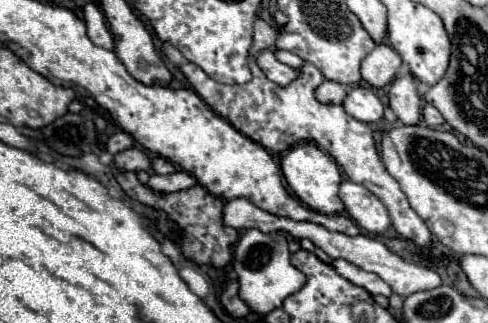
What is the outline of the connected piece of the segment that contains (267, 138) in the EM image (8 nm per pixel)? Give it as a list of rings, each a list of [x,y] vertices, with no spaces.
[[[163,43],[161,49],[169,57],[169,61],[175,63],[183,71],[183,75],[189,79],[189,83],[201,95],[201,99],[205,99],[205,103],[209,103],[209,107],[213,107],[213,111],[217,111],[217,115],[221,115],[223,119],[233,123],[233,127],[237,127],[243,135],[247,135],[255,143],[261,143],[265,149],[269,149],[273,153],[283,153],[287,149],[295,147],[299,141],[317,143],[319,149],[327,151],[343,167],[345,175],[351,181],[365,185],[371,193],[375,193],[385,203],[385,207],[389,209],[393,227],[401,237],[415,241],[415,245],[421,249],[431,245],[431,231],[427,229],[423,219],[411,209],[399,183],[383,167],[379,153],[375,151],[373,133],[371,133],[369,125],[347,115],[343,105],[317,101],[315,89],[325,79],[313,63],[305,61],[301,67],[297,67],[297,77],[285,87],[267,79],[259,67],[253,69],[253,79],[249,83],[221,85],[221,83],[213,81],[207,73],[203,73],[195,63],[187,61],[171,43]]]

